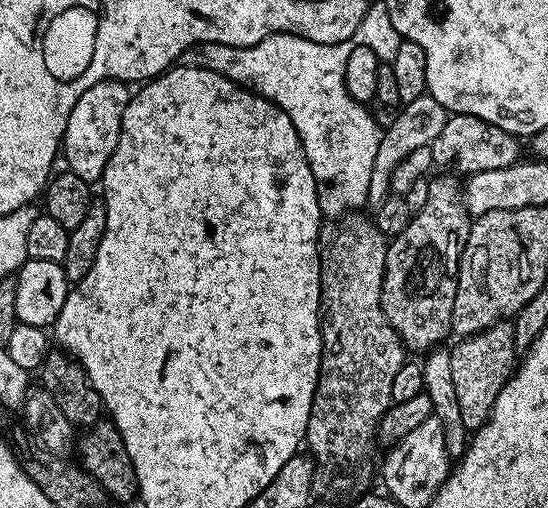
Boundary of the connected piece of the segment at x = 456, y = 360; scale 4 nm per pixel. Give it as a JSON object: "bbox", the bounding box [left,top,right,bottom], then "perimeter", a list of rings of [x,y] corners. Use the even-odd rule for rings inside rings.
{"bbox":[450,320,517,431],"perimeter":[[[510,320],[499,321],[485,331],[454,343],[455,349],[450,350],[454,390],[461,407],[462,422],[468,431],[474,431],[487,422],[493,403],[497,403],[497,395],[501,395],[501,387],[505,387],[517,368],[515,326]]]}

